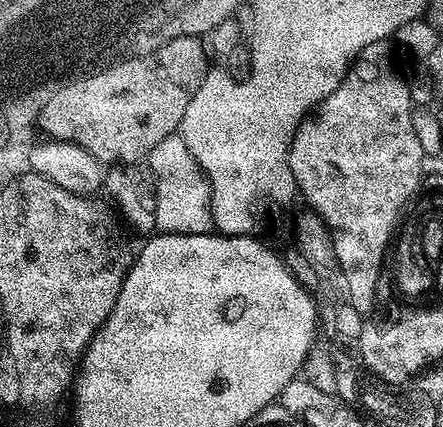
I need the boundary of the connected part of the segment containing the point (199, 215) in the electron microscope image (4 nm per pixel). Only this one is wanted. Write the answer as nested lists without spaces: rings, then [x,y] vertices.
[[[180,132],[167,135],[155,147],[158,158],[165,157],[165,173],[160,171],[153,174],[155,213],[154,223],[162,233],[178,233],[179,235],[199,235],[213,229],[211,215],[211,195],[209,183],[204,171],[197,166],[181,138]]]

